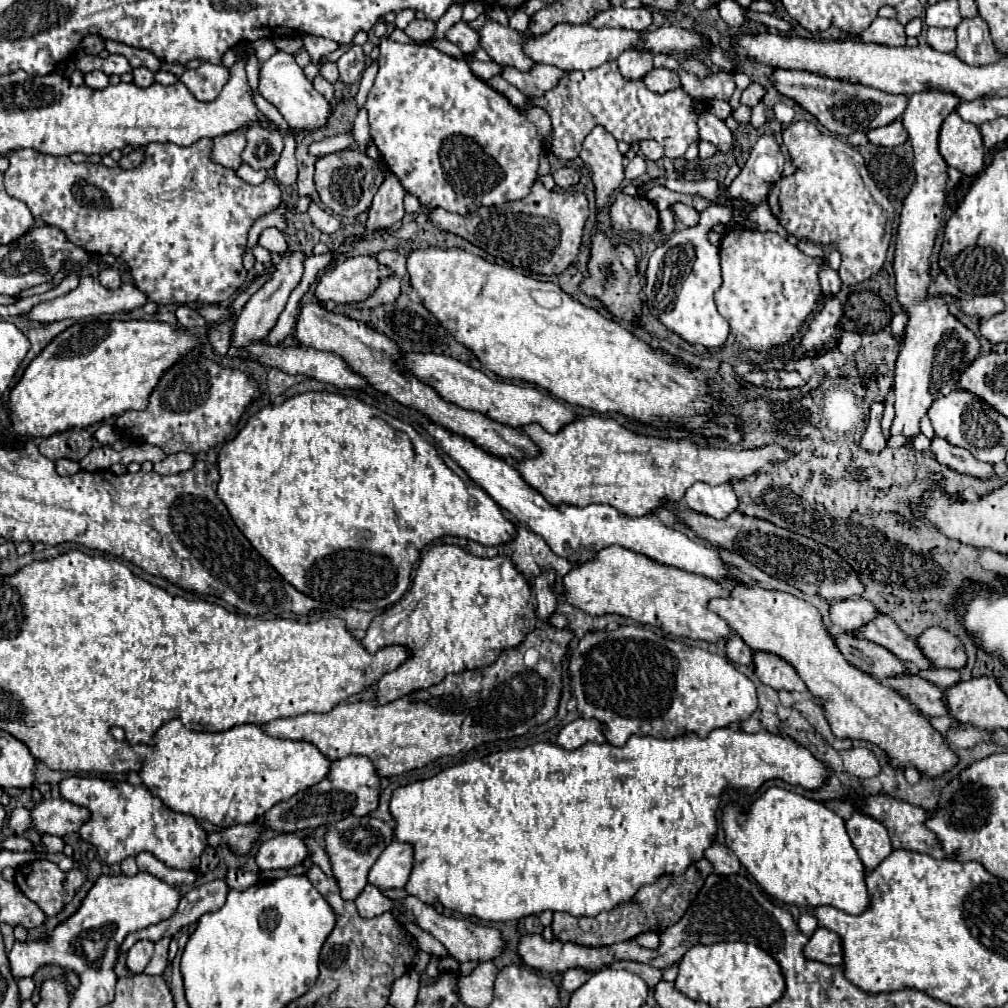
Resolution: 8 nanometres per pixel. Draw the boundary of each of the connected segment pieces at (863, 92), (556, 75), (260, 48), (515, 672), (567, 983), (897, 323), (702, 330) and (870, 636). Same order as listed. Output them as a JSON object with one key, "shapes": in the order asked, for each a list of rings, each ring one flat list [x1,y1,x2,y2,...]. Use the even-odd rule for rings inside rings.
{"shapes":[[[776,69,772,73,776,89,800,103,808,113,812,113,820,125,824,125,830,133,848,137,854,131,868,133,876,127,884,127,892,121,896,121,906,105,908,97,906,95,888,95,884,91,860,85,860,83,848,83,848,81,838,81,838,79,828,79,820,77,808,71,786,71,786,69]],[[536,63,530,71,520,71,516,67,502,67,500,75,510,85,520,89,524,95,538,97,538,95,544,95,550,87,554,87,554,83,564,75,564,71,558,67]],[[258,39,258,41,254,41,254,51,256,51,258,61,266,61,266,59,270,59,278,49,274,47,274,43,272,43,270,39]],[[552,625,536,627,524,643,502,651,490,667,448,675,440,685,410,693,386,705,374,701,340,703,330,713,276,719,262,729,272,737,310,741,332,761,348,755,366,755,374,761,380,777,400,775,488,741,524,735,532,727,550,721,558,711,562,669,572,639,574,633,570,629,556,629],[528,649,540,653,534,667,526,667,524,663]],[[570,969,564,973,564,981,562,981,562,987,566,991,576,991,582,983,586,983,586,979,590,979,592,973,586,973,582,969]],[[905,312,894,314,890,323,892,334,896,337,901,336,904,332,907,321,908,316]],[[740,201,740,207,730,205,712,205,708,207,700,219,702,223,690,229,684,229,680,233,674,233,664,245,660,245,646,269,646,307,652,315,656,315,670,331,674,331,678,337,682,337,690,345,704,345,706,349,722,347,730,327,728,321,718,313,714,303,714,291,720,287,720,259,718,259,718,247,712,247,706,239,708,231,716,223,724,223,730,219,742,219,742,213,750,213,758,207,758,203]],[[878,615,874,621,870,621,866,627,862,627,862,631,856,631,854,635,886,647,898,659,916,663,918,669,936,669,932,665,932,661,922,653,916,639,906,635,888,615]]]}

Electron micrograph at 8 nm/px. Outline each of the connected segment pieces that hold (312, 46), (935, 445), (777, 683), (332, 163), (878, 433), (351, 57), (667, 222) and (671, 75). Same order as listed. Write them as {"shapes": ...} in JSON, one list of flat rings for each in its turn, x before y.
{"shapes":[[[302,37,304,39,304,49,310,53,312,63,320,65,320,59,328,53,332,53,334,49,338,49,338,43,334,43,332,39,318,39,318,37]],[[938,437,932,439,932,453,938,463,942,463,962,475,970,475,970,477,976,477,982,481,1000,477,990,463,978,463,978,459,974,459,974,455,970,455,970,451,966,451,962,447,954,447,954,445,946,443,944,439,938,439]],[[754,653,754,671,762,683,776,691,806,691,794,667,770,653]],[[344,149,338,153,330,153,316,161,316,175,314,175,316,191,322,203,342,217,358,217,360,213,368,211,384,179,386,171,380,169,374,159,366,157,358,149]],[[874,403,870,407,870,421,868,421,866,433,862,435,862,441,860,441,860,447,870,453,880,453,886,447,886,437,880,429,882,411,884,411,884,403]],[[352,47,348,53,344,53,338,59,338,69,340,69,340,81,352,85,354,81,360,79,362,71,366,69,366,57,362,53,362,47]],[[669,208,659,211,659,226,660,231,665,235,669,235,674,231,674,215]],[[652,69,650,73,646,73,644,83,654,93,666,93,666,91,676,89,680,85,680,75,670,69]]]}

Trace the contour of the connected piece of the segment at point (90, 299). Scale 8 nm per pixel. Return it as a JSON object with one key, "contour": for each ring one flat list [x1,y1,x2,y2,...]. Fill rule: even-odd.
{"contour":[[86,275,80,279,80,285,62,295,62,297,56,297,52,301,44,301,44,303,38,303,34,305,28,313,24,313,22,317,28,319,28,321,36,321,36,323,56,323,56,321,62,321,62,319,80,319,80,317,94,317,94,315,102,315,102,313,120,313,120,311,132,311,136,307,142,307,146,303,146,295,142,295,142,291,138,291,134,285,130,283,124,283,118,291,110,291,106,287,100,285,98,279]]}

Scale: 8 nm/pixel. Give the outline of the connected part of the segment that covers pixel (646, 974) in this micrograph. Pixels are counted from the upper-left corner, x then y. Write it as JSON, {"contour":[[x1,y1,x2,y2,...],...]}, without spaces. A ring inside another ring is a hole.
{"contour":[[622,961,622,963,614,963,610,967,622,967,622,969,628,969,636,975,640,975,650,989,654,989,664,977,662,977,662,971,656,969,656,967,650,967,650,965,644,965,644,963,636,963,636,961]]}

